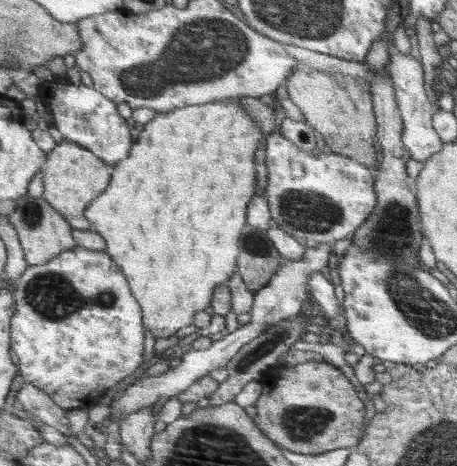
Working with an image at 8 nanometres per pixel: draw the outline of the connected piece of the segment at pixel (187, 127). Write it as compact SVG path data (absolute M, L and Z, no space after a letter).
M227 98L170 110L166 114L156 116L144 126L140 137L142 139L135 143L130 159L126 159L126 163L116 164L116 171L113 175L114 183L108 187L108 191L105 191L106 195L102 194L102 199L94 200L86 215L93 223L93 229L101 233L102 237L106 239L108 243L106 251L110 255L114 255L114 259L118 259L118 263L122 263L122 269L126 271L130 285L134 287L133 293L142 305L146 329L154 335L154 339L166 339L166 337L174 335L178 329L192 324L196 315L208 308L210 299L213 299L218 285L226 284L226 281L238 272L236 243L240 239L242 227L246 225L246 203L254 195L254 185L256 185L254 153L256 153L256 143L262 137L262 129L261 125L250 115L250 111L246 111L246 107L242 107L238 98Z

